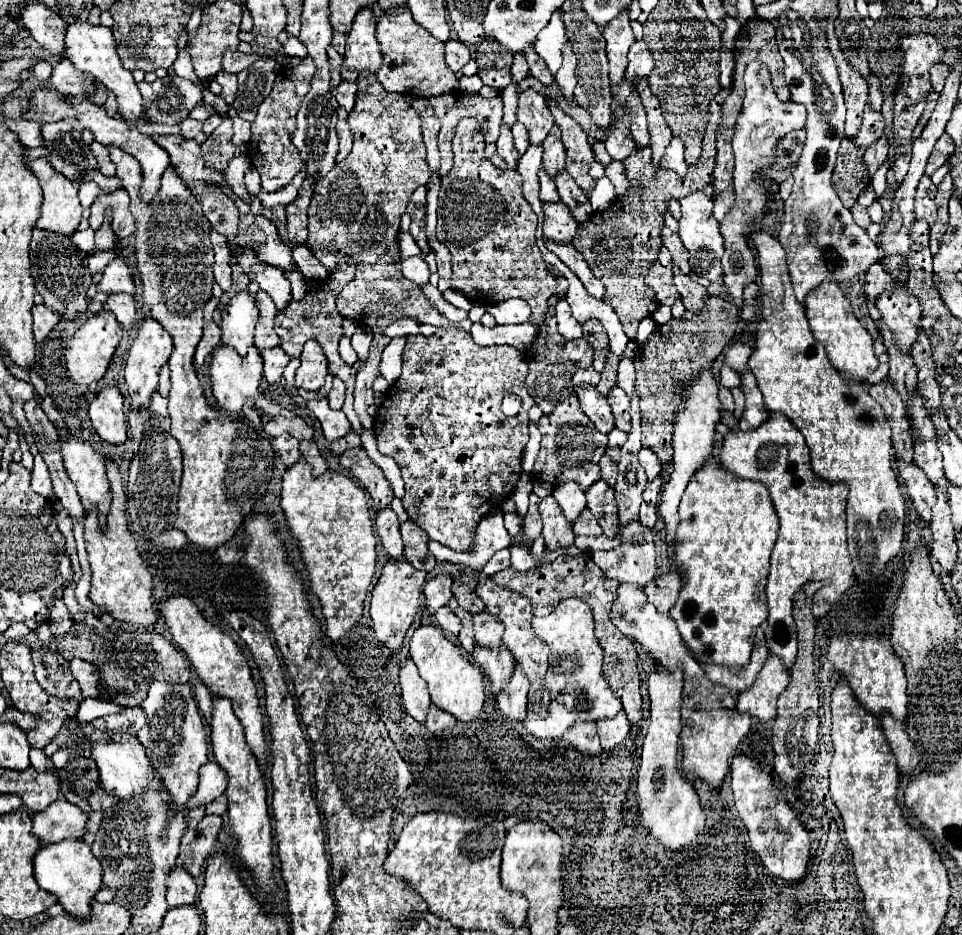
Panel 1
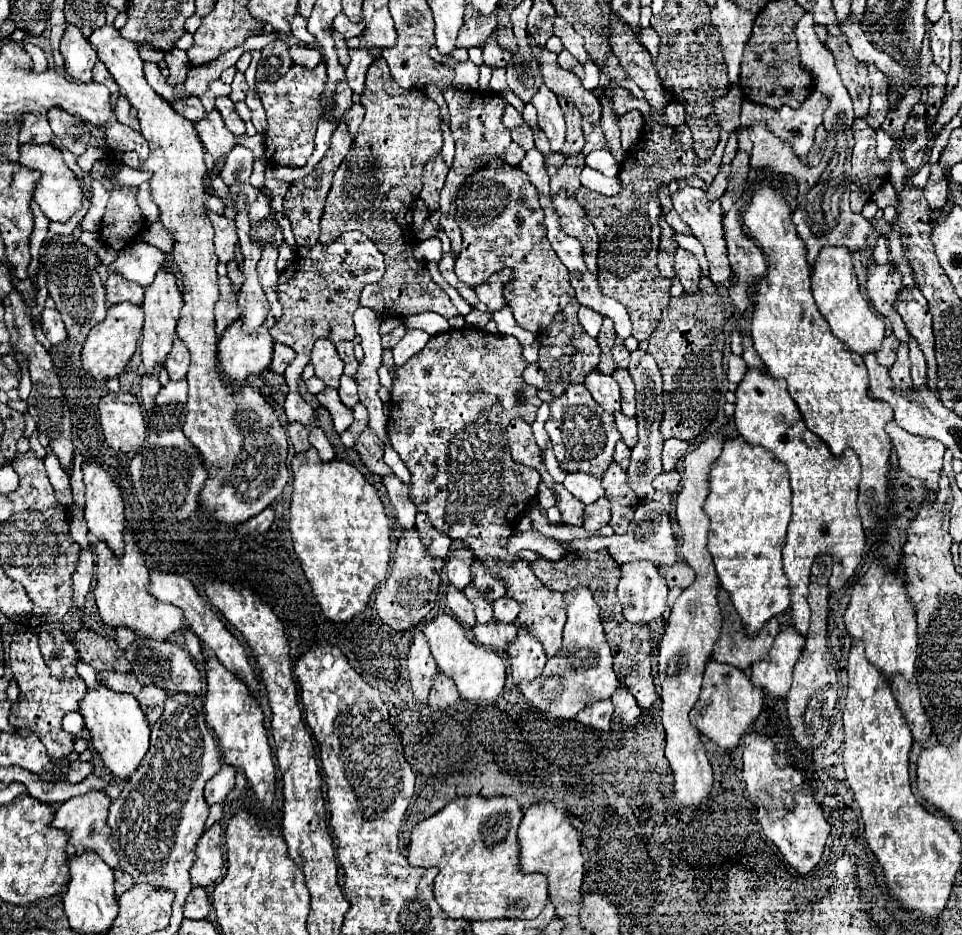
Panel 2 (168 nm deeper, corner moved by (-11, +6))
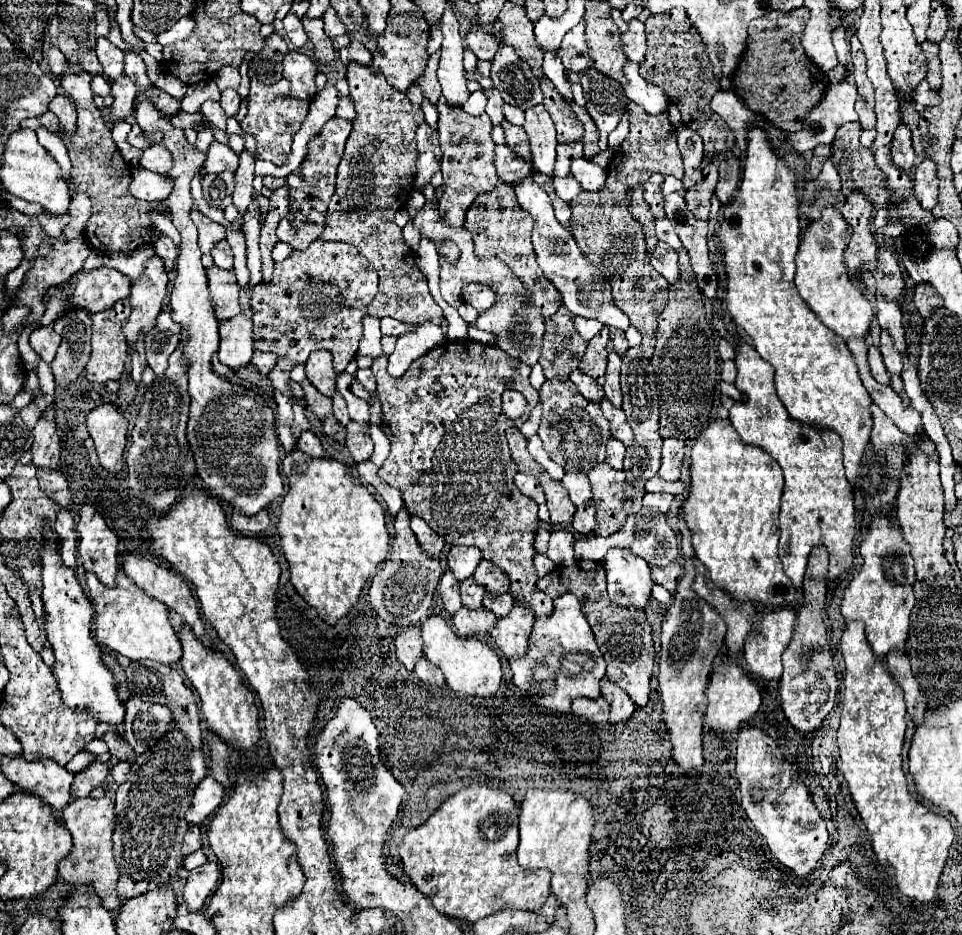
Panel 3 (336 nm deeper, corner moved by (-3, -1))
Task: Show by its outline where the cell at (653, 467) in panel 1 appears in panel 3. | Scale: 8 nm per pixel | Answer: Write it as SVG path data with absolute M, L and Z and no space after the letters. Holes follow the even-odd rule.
M664 439L662 445L662 465L658 475L668 481L680 479L684 463L684 443L678 439Z

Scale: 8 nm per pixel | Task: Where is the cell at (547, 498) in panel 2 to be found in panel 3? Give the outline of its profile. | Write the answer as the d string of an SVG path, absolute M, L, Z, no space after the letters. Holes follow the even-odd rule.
M516 473L514 483L518 485L518 489L520 489L520 491L524 491L524 495L532 497L538 505L546 503L544 491L542 491L542 487L540 487L540 483L538 483L538 479L536 479L536 477L530 477L530 475L524 475L524 473Z

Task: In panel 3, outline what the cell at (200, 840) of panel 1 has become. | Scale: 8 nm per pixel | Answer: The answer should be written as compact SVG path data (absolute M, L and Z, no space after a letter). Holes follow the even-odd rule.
M208 861L190 871L184 885L184 901L190 911L202 909L202 905L206 903L206 897L216 889L218 879L220 879L220 873L214 861Z

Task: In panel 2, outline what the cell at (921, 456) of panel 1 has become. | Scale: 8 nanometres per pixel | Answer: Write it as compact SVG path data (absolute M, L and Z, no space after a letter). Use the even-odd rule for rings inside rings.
M908 340L908 348L910 348L910 360L912 360L912 382L918 388L926 384L926 362L916 340Z

